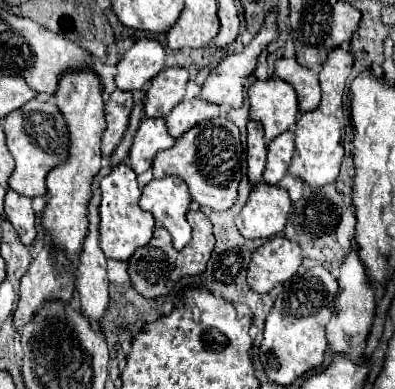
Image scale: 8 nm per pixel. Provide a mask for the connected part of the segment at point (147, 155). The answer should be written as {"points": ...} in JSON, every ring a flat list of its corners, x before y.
{"points":[[144,119,136,131,128,165,134,169,136,175,148,171,152,167,152,159,158,151,170,149,174,139,166,131,164,119]]}

